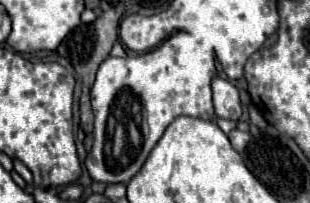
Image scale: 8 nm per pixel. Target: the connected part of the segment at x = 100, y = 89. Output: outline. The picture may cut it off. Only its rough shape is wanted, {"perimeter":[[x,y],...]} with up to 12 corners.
{"perimeter":[[188,32],[108,56],[84,160],[126,184],[178,116],[216,120],[214,52]]}

